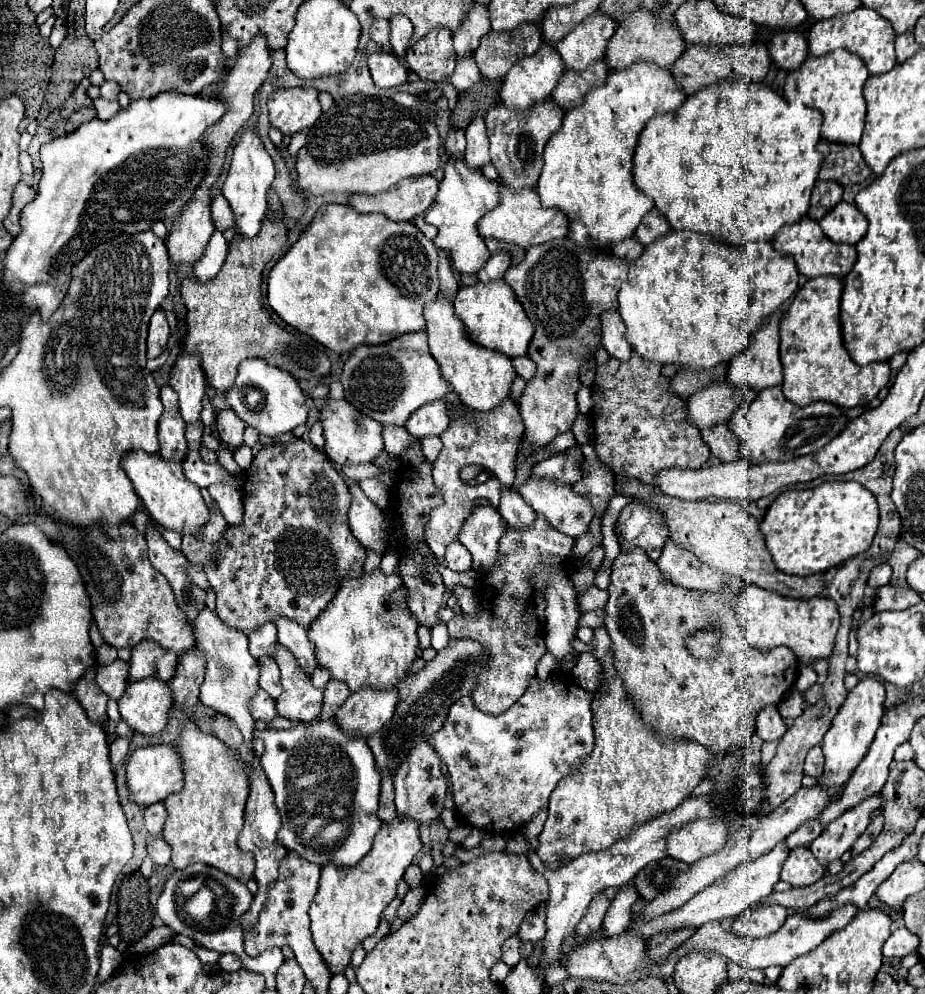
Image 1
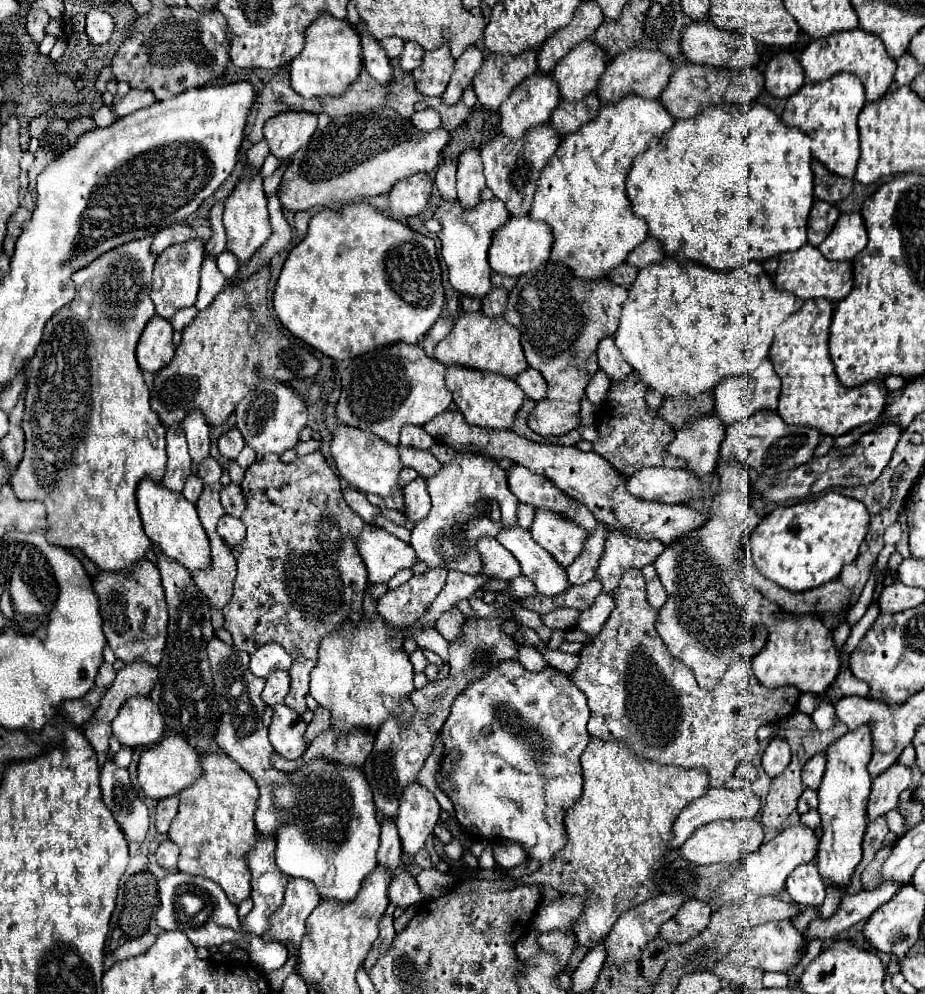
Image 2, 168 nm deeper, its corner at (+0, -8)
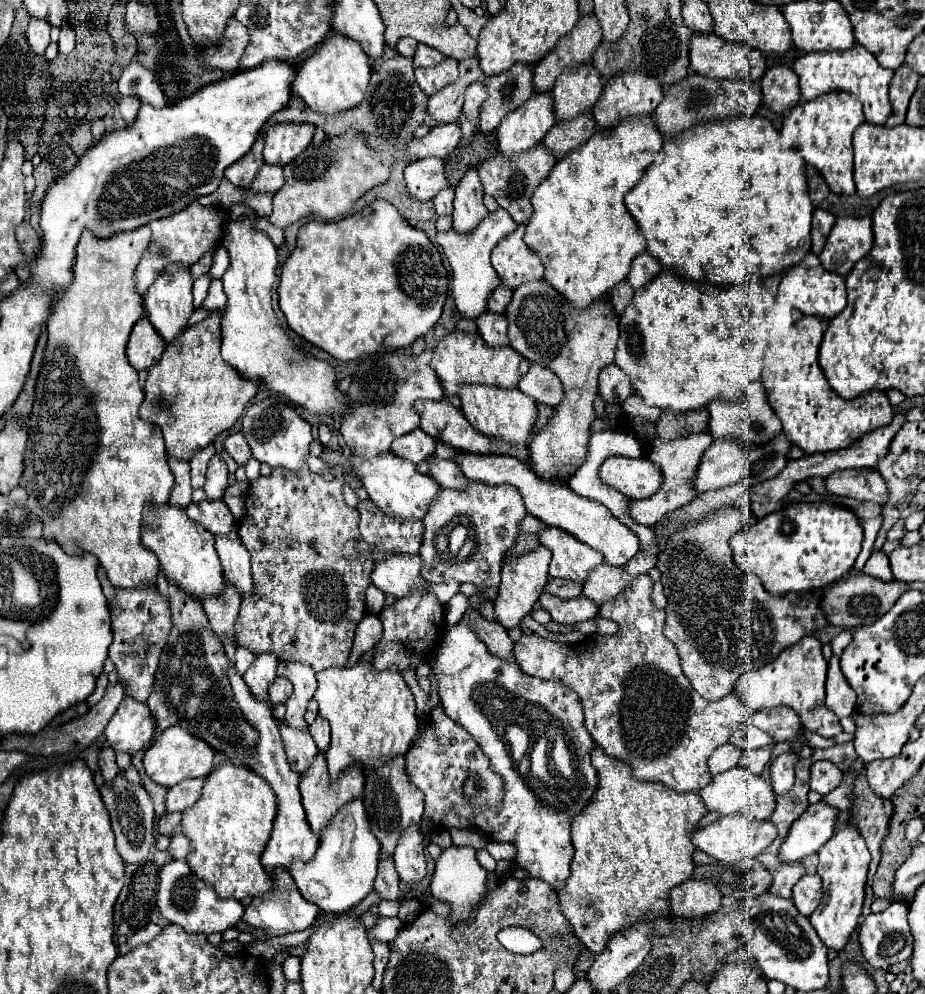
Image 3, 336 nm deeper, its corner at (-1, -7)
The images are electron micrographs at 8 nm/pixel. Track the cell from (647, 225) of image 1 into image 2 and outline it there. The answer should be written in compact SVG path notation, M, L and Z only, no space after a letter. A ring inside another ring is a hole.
M648 237L642 245L638 245L626 259L628 265L636 267L636 269L644 269L648 265L654 265L654 263L660 263L664 259L664 251L658 243L658 239L654 237Z

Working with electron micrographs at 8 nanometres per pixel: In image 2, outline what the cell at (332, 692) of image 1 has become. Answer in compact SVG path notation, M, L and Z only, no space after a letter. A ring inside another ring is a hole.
M318 707L314 711L314 719L308 723L308 729L306 729L306 743L312 743L316 735L320 735L322 731L328 731L330 729L330 711L324 709L324 707Z

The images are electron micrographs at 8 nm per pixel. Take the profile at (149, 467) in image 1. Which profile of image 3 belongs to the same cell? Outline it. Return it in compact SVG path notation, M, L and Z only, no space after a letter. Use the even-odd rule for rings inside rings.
M151 504L145 508L143 514L143 530L141 530L141 542L145 548L153 550L161 562L161 568L173 584L179 584L185 592L203 598L219 594L223 588L223 570L219 556L215 552L215 540L213 534L201 524L193 522L183 508L171 506L171 504Z

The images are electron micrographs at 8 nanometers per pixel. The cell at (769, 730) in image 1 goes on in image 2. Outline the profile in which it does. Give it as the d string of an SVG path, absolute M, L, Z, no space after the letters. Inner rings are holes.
M774 739L762 757L762 769L768 777L778 777L790 761L790 749L784 739Z

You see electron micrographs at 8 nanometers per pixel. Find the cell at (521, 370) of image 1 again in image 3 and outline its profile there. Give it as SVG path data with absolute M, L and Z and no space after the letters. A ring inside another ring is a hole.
M535 364L519 380L519 390L547 406L557 406L563 398L563 388L557 376L549 368L535 366Z

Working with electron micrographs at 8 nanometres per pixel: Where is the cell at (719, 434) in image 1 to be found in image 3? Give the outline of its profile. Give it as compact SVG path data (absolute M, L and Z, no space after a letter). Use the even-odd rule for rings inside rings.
M721 506L711 516L677 530L665 542L665 548L657 560L657 568L661 572L661 584L667 596L667 608L665 608L667 618L663 634L669 642L677 646L685 676L705 700L719 700L727 696L741 674L763 668L781 650L789 648L803 636L813 634L815 630L827 624L823 612L819 610L819 598L815 594L805 592L805 594L775 596L771 592L765 592L765 586L761 584L761 580L757 580L757 576L739 570L739 566L733 560L729 540L743 526L751 526L755 522L757 518L753 514L747 514L735 506Z

